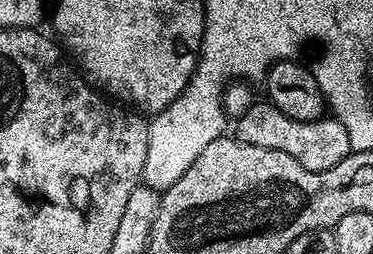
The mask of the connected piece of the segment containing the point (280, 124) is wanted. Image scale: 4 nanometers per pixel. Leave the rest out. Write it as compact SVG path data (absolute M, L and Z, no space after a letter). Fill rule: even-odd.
M254 102L242 116L237 117L237 139L248 142L252 146L268 146L268 150L284 150L284 154L292 154L300 166L308 170L332 170L336 162L344 162L352 149L348 130L339 120L321 118L314 121L297 121L269 102Z

